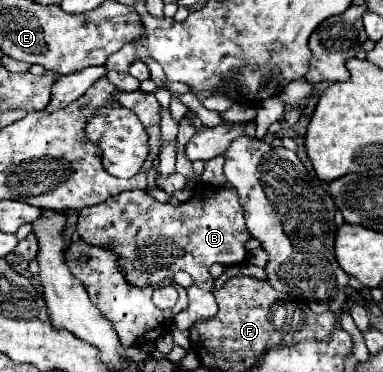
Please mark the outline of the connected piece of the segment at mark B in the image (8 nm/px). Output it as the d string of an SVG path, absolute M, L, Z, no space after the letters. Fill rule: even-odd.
M207 187L203 195L195 193L179 207L159 203L147 191L123 191L99 205L85 207L79 213L77 233L91 245L113 247L121 255L123 273L135 285L157 285L175 271L187 271L207 291L209 267L213 263L241 265L247 259L245 243L251 239L239 195L227 187Z

